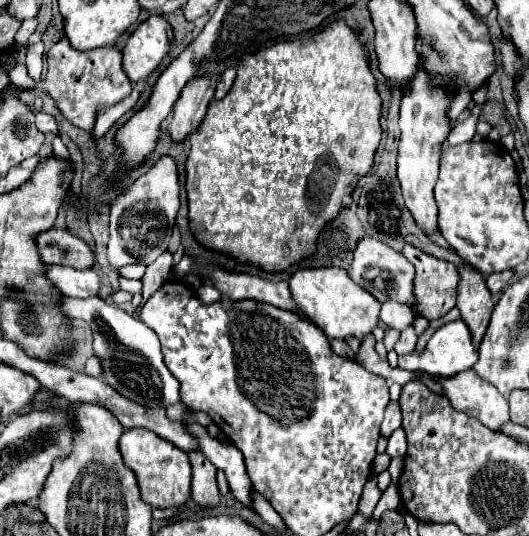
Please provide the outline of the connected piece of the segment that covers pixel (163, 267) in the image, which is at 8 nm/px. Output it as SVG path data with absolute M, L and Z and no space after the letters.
M164 253L160 255L152 265L146 267L146 273L142 275L142 301L138 305L138 309L134 311L134 317L138 317L140 309L144 307L144 303L166 283L168 279L168 271L170 271L170 265L172 265L172 253Z

